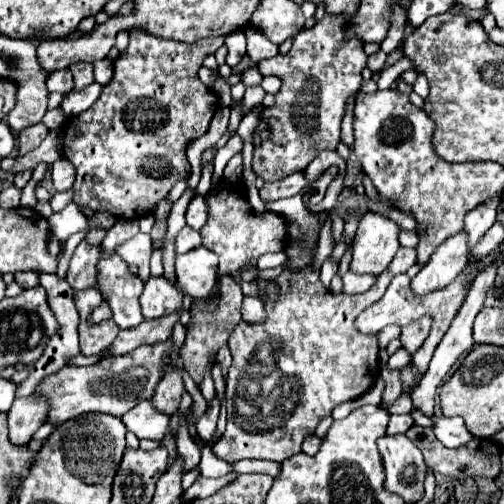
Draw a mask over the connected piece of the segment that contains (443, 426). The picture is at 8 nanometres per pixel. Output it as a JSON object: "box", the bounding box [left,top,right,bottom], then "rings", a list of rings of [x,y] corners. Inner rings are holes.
{"box":[431,418,473,448],"rings":[[[431,418],[435,422],[433,432],[435,436],[449,448],[449,446],[461,446],[469,440],[473,440],[473,434],[465,430],[465,424],[461,420],[445,420],[445,418]]]}

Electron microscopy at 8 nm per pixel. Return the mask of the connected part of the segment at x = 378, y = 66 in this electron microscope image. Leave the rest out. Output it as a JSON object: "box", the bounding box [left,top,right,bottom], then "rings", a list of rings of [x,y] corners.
{"box":[367,50,387,72],"rings":[[[379,50],[379,52],[371,54],[371,56],[367,58],[367,66],[371,68],[371,72],[377,72],[377,70],[383,70],[383,66],[385,66],[385,58],[387,58],[387,54],[385,54],[383,50]]]}

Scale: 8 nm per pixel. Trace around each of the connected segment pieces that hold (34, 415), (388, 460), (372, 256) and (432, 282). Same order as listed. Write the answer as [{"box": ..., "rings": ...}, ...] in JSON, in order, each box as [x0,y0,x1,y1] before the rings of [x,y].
[{"box":[7,396,47,446],"rings":[[[29,396],[29,398],[15,398],[7,422],[9,422],[9,440],[15,446],[27,446],[31,436],[37,432],[37,428],[45,422],[47,414],[47,402],[45,398]]]},{"box":[377,436,427,502],"rings":[[[383,436],[377,440],[379,452],[385,464],[385,488],[401,494],[405,502],[417,502],[423,498],[423,480],[427,466],[421,450],[405,436]]]},{"box":[351,212,401,274],"rings":[[[367,212],[357,228],[351,272],[381,274],[399,248],[399,232],[401,228],[389,218]]]},{"box":[411,230,469,296],"rings":[[[461,230],[453,238],[447,238],[435,250],[433,258],[429,258],[425,268],[411,280],[413,292],[423,296],[423,294],[445,288],[465,268],[467,254],[469,254],[469,246],[467,246],[465,232]]]}]

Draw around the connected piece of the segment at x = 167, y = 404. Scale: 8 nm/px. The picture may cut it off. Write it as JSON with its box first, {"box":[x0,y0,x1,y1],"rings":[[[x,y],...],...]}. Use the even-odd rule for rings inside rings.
{"box":[151,370,185,416],"rings":[[[165,370],[161,382],[155,388],[155,394],[151,398],[151,404],[155,410],[159,410],[161,414],[171,416],[177,408],[179,408],[179,400],[181,400],[181,392],[185,390],[183,386],[183,378],[179,370]]]}

